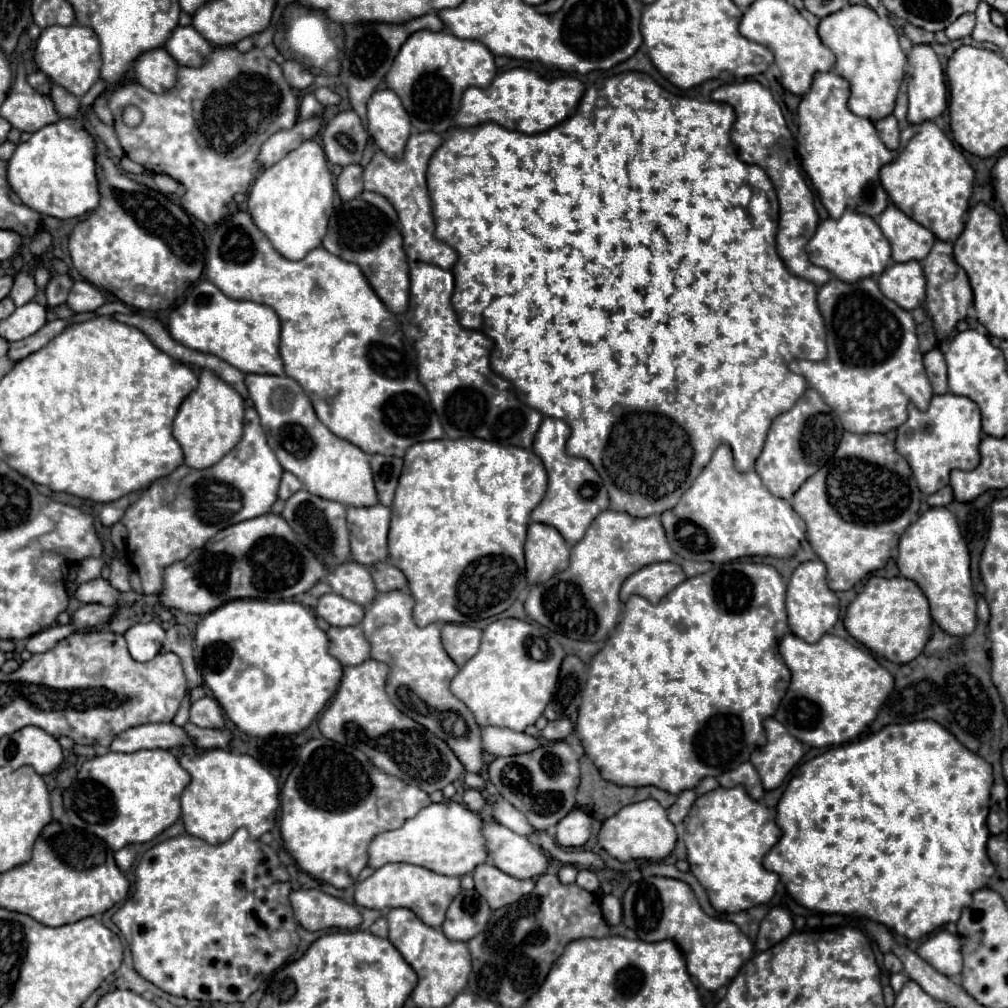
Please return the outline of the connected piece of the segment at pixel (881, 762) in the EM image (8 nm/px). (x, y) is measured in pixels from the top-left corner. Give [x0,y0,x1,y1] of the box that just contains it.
[763,721,995,939]

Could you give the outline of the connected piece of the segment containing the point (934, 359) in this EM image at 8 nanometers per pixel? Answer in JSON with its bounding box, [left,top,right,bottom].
[925,349,949,395]

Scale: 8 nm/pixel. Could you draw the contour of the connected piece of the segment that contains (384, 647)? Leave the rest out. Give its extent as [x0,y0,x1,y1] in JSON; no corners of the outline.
[361,591,483,775]

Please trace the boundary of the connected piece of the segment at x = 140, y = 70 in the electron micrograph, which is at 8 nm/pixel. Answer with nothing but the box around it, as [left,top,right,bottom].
[133,47,179,93]

